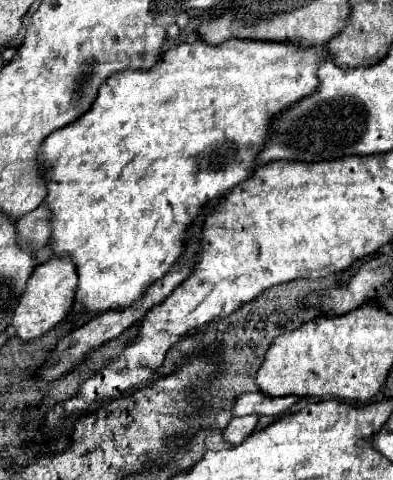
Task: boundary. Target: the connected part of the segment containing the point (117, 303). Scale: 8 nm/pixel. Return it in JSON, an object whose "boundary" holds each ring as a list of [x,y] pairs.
{"boundary":[[[226,40],[222,44],[202,44],[192,42],[192,44],[172,44],[168,48],[168,56],[164,56],[164,64],[154,64],[150,70],[126,70],[116,76],[110,76],[98,90],[98,98],[94,100],[92,108],[74,120],[72,124],[52,132],[40,146],[38,150],[38,164],[40,164],[40,174],[46,180],[46,198],[44,204],[50,208],[50,248],[54,258],[70,258],[74,262],[76,274],[78,274],[78,288],[74,294],[74,304],[82,310],[86,316],[98,316],[108,310],[122,310],[128,304],[134,304],[144,296],[146,288],[156,282],[160,276],[164,276],[170,266],[180,258],[182,254],[182,244],[186,236],[186,228],[192,222],[192,218],[200,212],[200,208],[212,200],[218,198],[226,192],[230,192],[236,184],[246,180],[252,174],[254,168],[254,158],[260,152],[266,134],[268,134],[268,124],[272,116],[296,100],[308,96],[310,92],[316,90],[318,80],[316,80],[316,68],[320,60],[328,58],[326,50],[316,50],[316,48],[306,48],[298,50],[292,44],[276,44],[276,42],[252,42],[252,40]]]}

